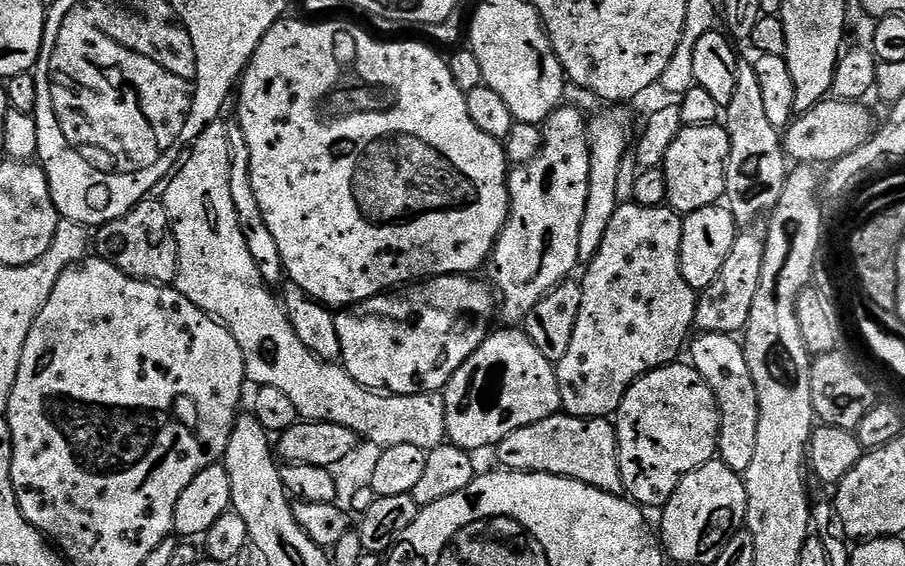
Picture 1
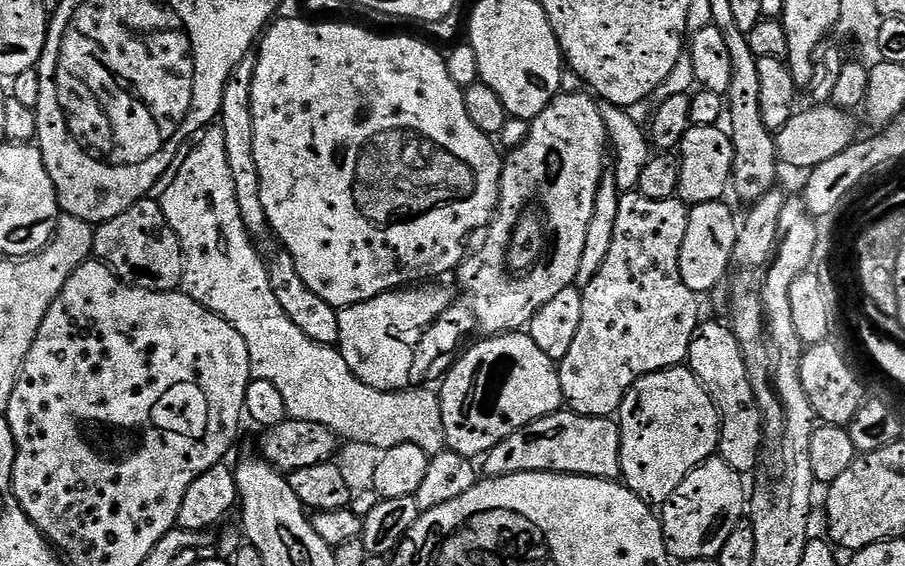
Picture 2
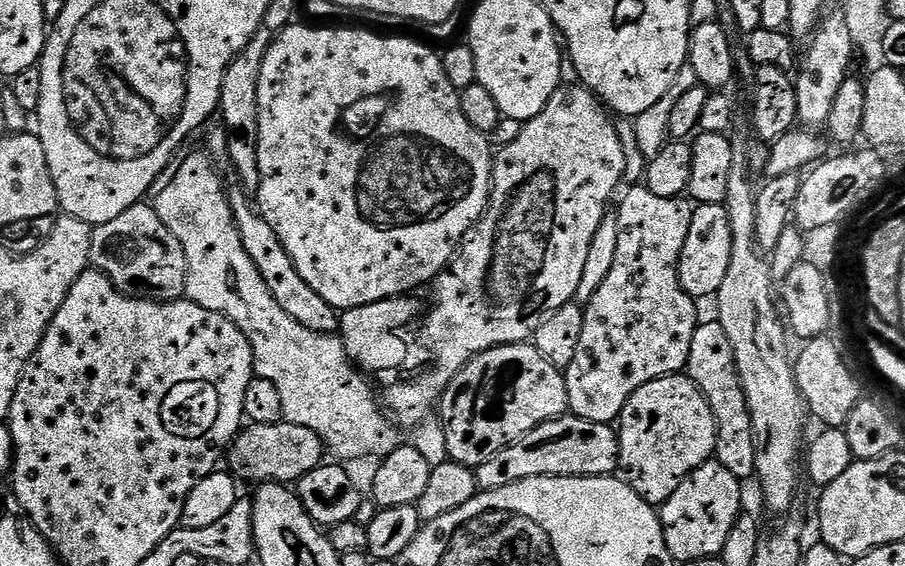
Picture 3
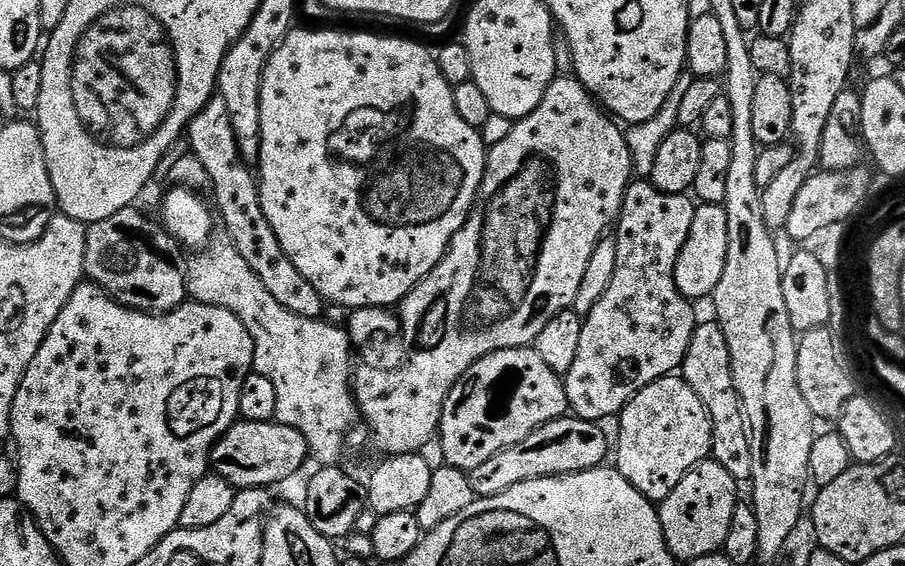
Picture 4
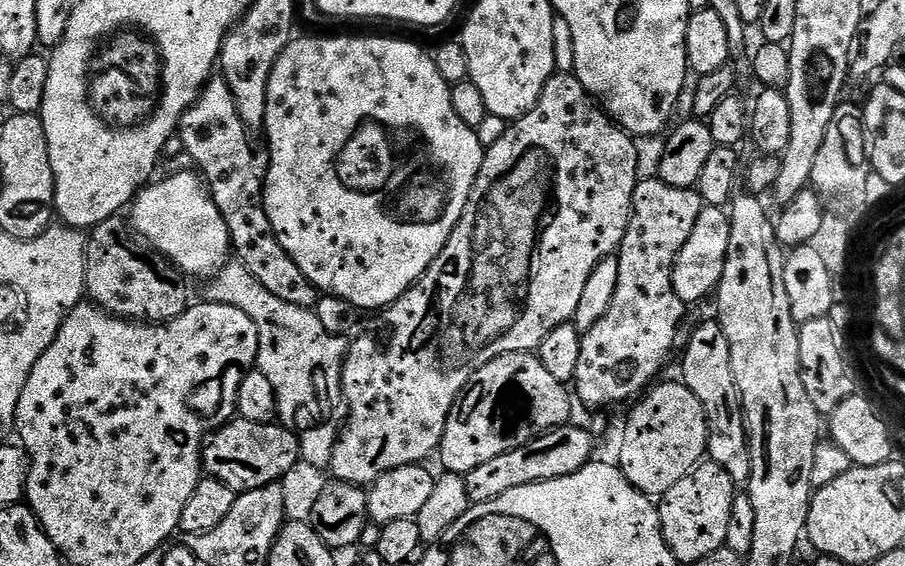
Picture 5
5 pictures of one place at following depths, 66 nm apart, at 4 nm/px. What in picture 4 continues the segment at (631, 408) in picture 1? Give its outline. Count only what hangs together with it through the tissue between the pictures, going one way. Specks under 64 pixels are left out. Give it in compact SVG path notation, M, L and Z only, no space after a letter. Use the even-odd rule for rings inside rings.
M679 375L664 376L660 380L650 382L629 402L618 417L620 423L620 437L614 440L614 467L616 471L653 502L662 502L686 478L686 474L695 464L709 459L712 454L712 419L702 406L702 398L690 390L690 386Z

